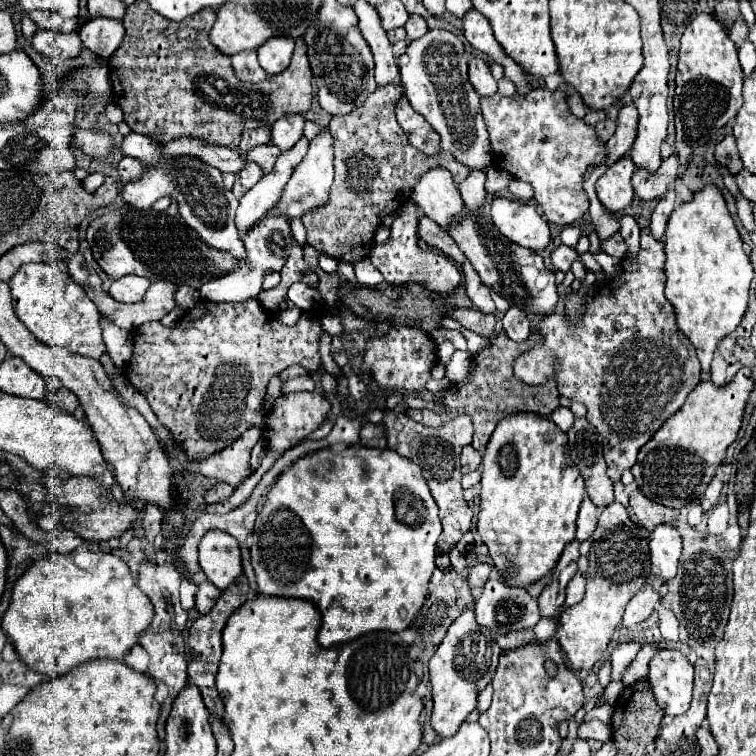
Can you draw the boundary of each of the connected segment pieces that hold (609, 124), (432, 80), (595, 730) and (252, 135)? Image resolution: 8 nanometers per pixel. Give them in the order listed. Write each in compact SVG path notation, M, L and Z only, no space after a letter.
M607 118L607 120L601 120L601 122L597 122L597 124L595 124L595 130L597 130L597 136L599 136L599 140L601 140L601 142L609 140L609 138L613 136L615 128L617 128L617 124L615 124L615 120L613 120L613 118Z
M429 30L427 38L423 38L423 50L419 42L411 42L407 54L399 58L399 70L401 70L401 82L405 88L405 96L409 98L411 106L425 116L425 120L435 128L435 132L441 136L441 150L451 152L457 162L467 166L469 170L485 170L493 164L493 152L489 144L489 132L481 114L479 96L475 94L469 78L467 78L467 60L463 56L463 42L447 30Z
M593 718L593 720L585 722L585 724L581 724L581 728L579 728L579 736L585 738L585 740L607 742L607 740L611 738L611 728L609 728L605 722Z
M269 128L249 130L249 132L243 132L243 136L241 136L241 144L239 144L239 150L245 154L245 152L249 152L249 150L255 148L255 146L269 144L269 140L271 140L271 132L269 132Z

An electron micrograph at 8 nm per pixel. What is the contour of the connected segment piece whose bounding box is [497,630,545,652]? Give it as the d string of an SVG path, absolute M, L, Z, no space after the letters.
M521 630L521 632L511 632L511 634L505 634L505 636L499 636L497 638L497 644L503 648L503 652L509 652L509 650L515 650L515 648L521 648L523 644L529 644L529 642L539 642L539 644L545 644L545 640L537 640L535 632L533 630Z

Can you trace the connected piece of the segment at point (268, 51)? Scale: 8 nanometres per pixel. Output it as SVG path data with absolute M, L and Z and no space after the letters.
M281 36L281 38L269 38L257 50L261 68L269 76L281 74L289 66L289 60L291 60L291 54L293 54L293 46L295 46L295 42L291 38L285 38L285 36Z

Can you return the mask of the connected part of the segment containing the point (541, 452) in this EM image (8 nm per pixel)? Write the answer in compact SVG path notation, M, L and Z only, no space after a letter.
M529 412L503 418L485 448L477 532L481 536L481 542L489 548L493 566L507 586L527 588L533 582L541 580L555 568L563 554L563 548L575 538L575 522L581 500L585 496L585 484L577 468L567 464L565 448L567 434L561 432L551 418L533 416Z

